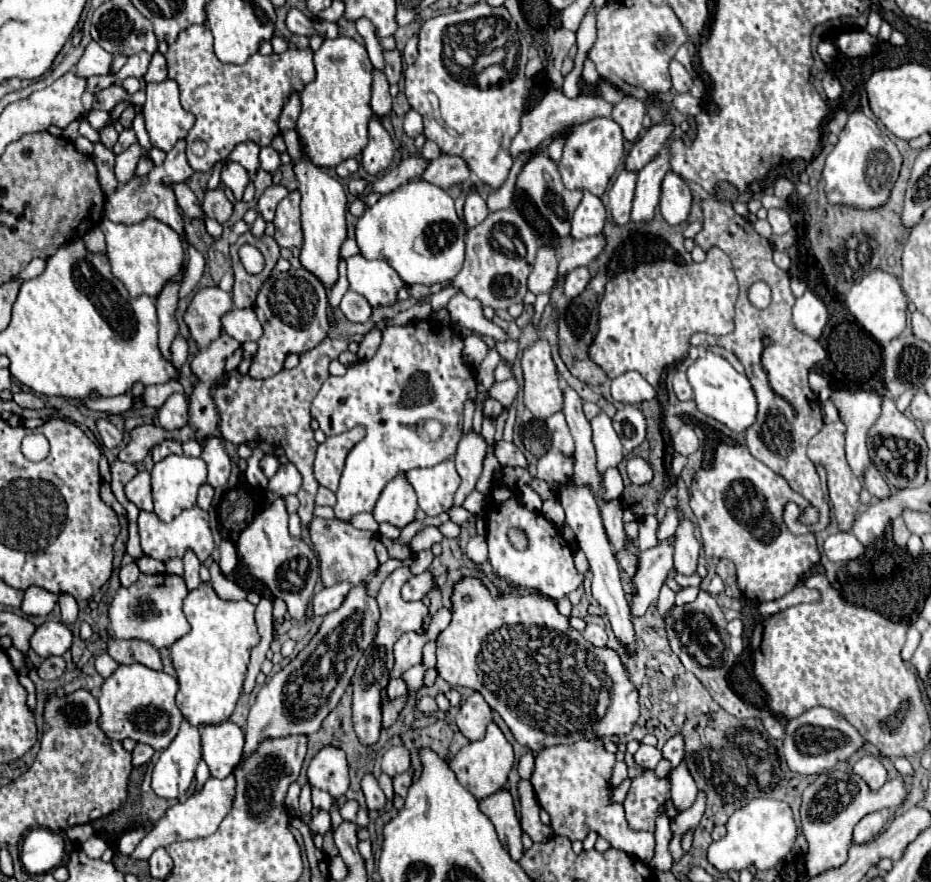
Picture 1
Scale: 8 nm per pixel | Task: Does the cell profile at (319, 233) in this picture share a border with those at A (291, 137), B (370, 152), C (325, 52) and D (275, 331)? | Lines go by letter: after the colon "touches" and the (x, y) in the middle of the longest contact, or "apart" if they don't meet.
A: touches (299, 157)
B: apart
C: touches (311, 160)
D: touches (315, 276)

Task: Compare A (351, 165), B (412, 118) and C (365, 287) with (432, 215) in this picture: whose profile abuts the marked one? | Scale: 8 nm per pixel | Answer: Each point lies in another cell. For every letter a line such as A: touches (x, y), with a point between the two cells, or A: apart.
A: apart
B: apart
C: touches (388, 264)

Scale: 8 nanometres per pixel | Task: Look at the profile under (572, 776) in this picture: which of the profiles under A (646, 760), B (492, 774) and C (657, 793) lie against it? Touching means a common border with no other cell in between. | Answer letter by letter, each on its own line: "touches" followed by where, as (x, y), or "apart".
A: apart
B: apart
C: touches (628, 823)

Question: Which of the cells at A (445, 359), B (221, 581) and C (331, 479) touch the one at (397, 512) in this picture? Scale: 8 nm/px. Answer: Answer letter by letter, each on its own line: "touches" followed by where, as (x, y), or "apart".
A: touches (385, 486)
B: apart
C: apart

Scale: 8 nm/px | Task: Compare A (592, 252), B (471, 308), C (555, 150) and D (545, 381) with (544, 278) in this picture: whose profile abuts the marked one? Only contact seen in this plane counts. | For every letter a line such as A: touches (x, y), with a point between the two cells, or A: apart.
A: touches (556, 274)
B: apart
C: apart
D: apart

